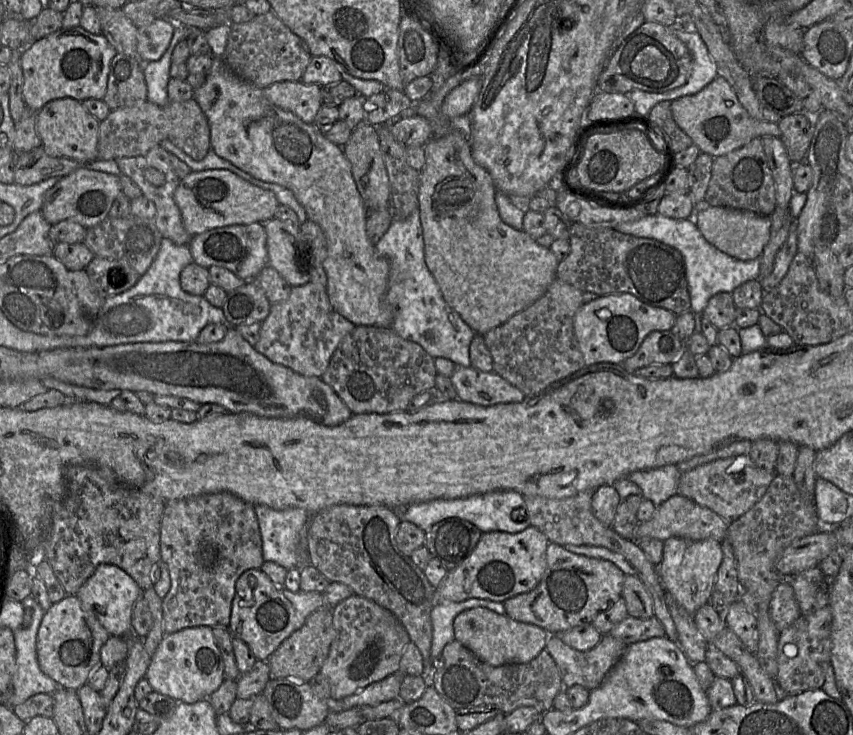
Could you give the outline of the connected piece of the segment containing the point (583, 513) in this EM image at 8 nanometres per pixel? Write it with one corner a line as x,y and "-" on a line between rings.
585,490
573,496
562,499
550,499
536,495
523,496
530,526
542,532
550,542
565,545
590,545
611,550
623,556
637,571
637,575
649,591
654,603
654,617
665,629
665,636
678,643
678,634
666,603
666,589
661,582
658,566
654,565
645,555
639,544
630,539
624,539
614,531
612,526
606,526
593,514
591,501
594,490

